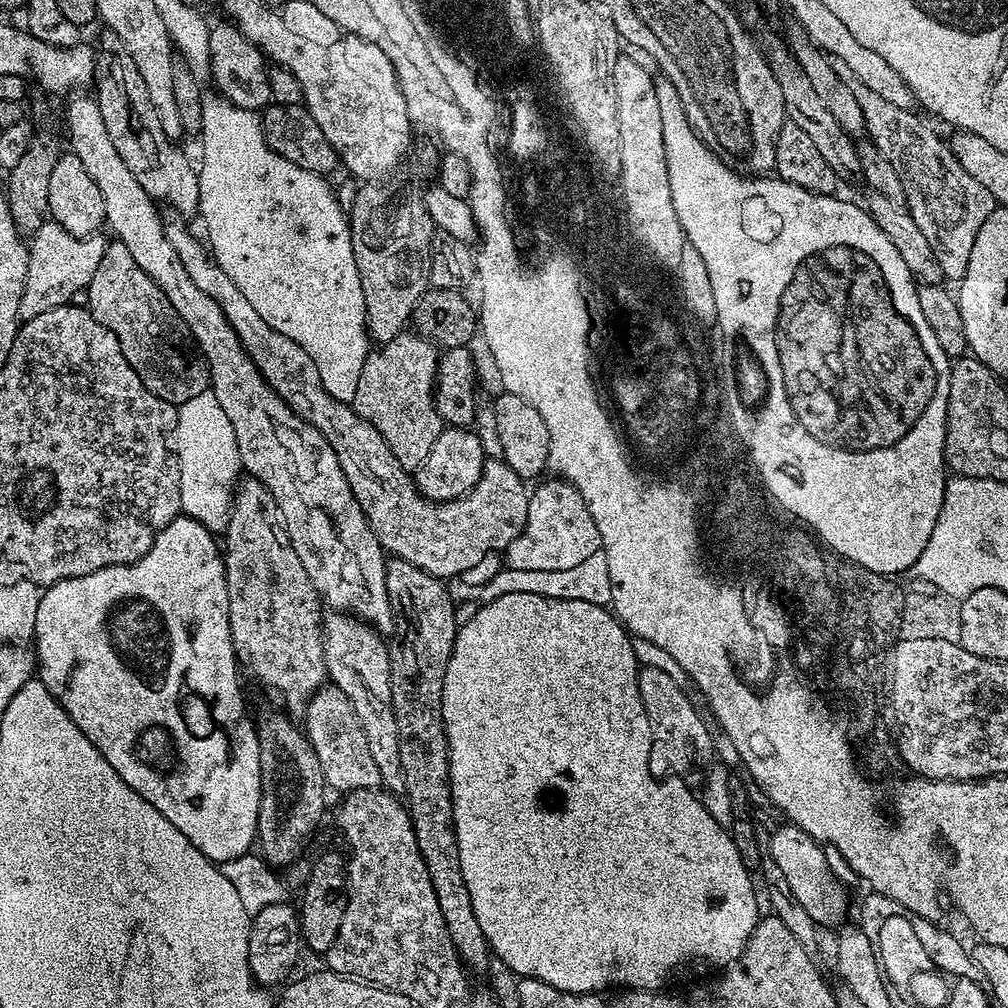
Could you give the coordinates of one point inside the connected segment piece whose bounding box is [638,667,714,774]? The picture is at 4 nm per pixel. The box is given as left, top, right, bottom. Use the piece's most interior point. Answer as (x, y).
(679, 737)

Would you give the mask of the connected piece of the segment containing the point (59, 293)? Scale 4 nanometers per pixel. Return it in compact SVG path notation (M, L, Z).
M45 222L40 229L33 232L28 244L28 269L26 270L26 290L22 290L21 321L38 318L46 310L69 303L73 298L87 289L98 262L102 261L106 240L103 235L75 236L55 222Z

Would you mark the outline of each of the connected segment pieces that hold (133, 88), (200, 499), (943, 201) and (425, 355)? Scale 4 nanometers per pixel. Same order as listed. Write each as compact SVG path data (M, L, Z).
M107 30L101 31L100 48L96 52L96 69L92 75L94 81L94 99L100 107L102 122L106 122L106 130L110 134L110 142L114 142L114 150L118 150L118 158L126 162L130 174L138 178L138 186L146 190L153 201L165 200L176 212L184 216L195 217L200 210L200 178L197 169L188 161L188 156L162 130L162 122L158 122L158 114L154 110L153 103L146 94L146 84L142 82L142 76L138 74L138 68L134 66L134 58L124 49L124 43L118 38L118 34Z
M209 390L195 395L176 410L174 451L180 460L180 506L183 515L206 526L213 534L223 533L232 513L232 497L242 476L234 426Z
M853 83L851 89L854 98L858 98L858 106L862 108L867 139L878 146L878 150L886 154L890 166L898 170L908 212L918 230L922 230L926 242L930 242L930 250L934 258L938 258L944 280L960 281L970 266L970 250L974 250L974 238L978 238L982 222L986 222L998 206L996 199L990 190L986 190L986 186L974 182L974 178L970 178L960 164L952 161L952 149L945 137L943 140L938 133L931 132L915 116L915 111L893 106L891 102L886 102L886 98L861 84Z
M405 330L390 342L369 351L358 378L358 390L354 390L354 398L350 401L353 410L362 418L366 418L366 422L370 422L370 426L374 426L378 434L382 434L394 458L398 458L400 465L409 470L420 468L422 462L430 458L430 449L434 446L434 442L438 442L438 434L446 427L444 419L436 409L434 395L440 358L441 353L432 340L425 339L415 331Z

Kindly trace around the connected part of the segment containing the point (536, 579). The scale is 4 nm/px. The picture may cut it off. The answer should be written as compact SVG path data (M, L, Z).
M600 549L579 565L567 570L514 570L506 566L478 590L479 599L483 603L493 601L494 598L500 598L505 594L518 593L539 594L542 597L563 598L567 601L591 602L594 605L609 605L611 587L606 554Z

